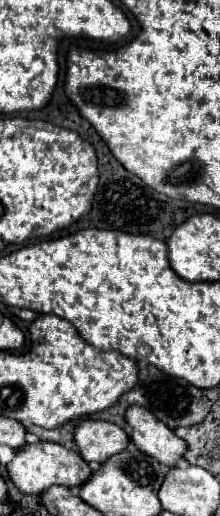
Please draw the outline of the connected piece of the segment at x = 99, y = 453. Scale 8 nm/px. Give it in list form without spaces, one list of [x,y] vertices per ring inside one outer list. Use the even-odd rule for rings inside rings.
[[[81,421],[73,431],[73,443],[79,455],[91,465],[101,465],[107,457],[123,451],[129,445],[127,433],[109,421]]]

